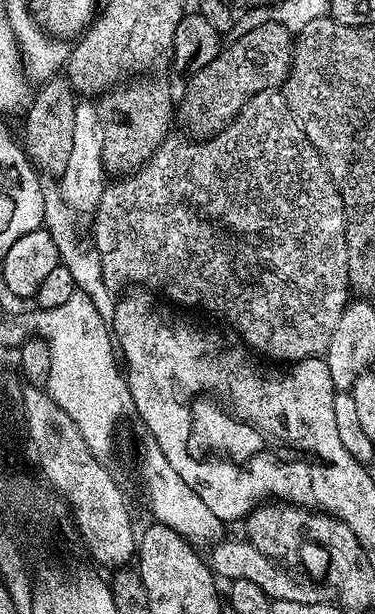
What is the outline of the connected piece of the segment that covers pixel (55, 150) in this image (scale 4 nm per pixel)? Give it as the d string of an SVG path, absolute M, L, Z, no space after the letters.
M48 77L43 80L44 83L39 88L35 88L32 104L30 109L23 116L22 122L24 122L24 139L22 135L22 146L24 148L25 155L28 156L33 168L37 172L52 175L52 177L58 177L66 169L66 160L70 157L70 145L74 138L74 109L78 102L78 96L75 91L72 90L70 84L68 84L67 78L64 77Z

